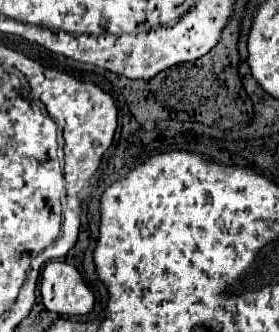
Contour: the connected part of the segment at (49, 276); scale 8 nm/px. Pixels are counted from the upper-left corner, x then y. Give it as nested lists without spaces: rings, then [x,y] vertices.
[[[51,261],[41,273],[41,297],[43,305],[59,315],[87,315],[93,311],[95,295],[83,281],[77,267]]]

